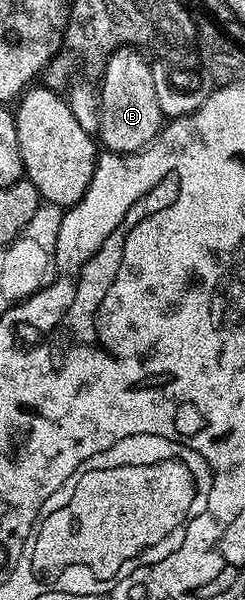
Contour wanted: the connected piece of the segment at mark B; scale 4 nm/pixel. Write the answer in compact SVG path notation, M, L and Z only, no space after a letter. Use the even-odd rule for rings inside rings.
M123 45L102 62L103 82L97 85L100 97L97 141L106 152L136 153L147 146L165 124L165 114L157 103L157 87L153 87L152 62L146 59L138 48Z

